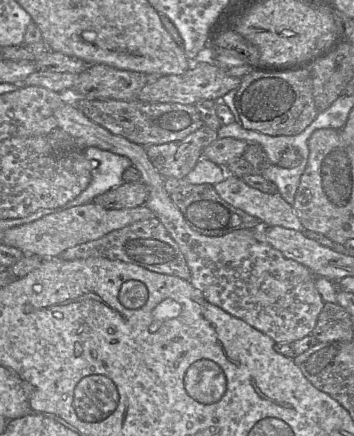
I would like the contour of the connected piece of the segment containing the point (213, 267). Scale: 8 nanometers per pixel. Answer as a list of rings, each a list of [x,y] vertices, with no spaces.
[[[65,95],[65,102],[54,112],[57,128],[70,135],[77,144],[77,150],[96,147],[127,157],[141,174],[141,182],[148,190],[146,205],[164,225],[169,235],[179,246],[190,269],[190,283],[198,289],[207,301],[220,307],[229,314],[242,319],[255,329],[269,336],[276,343],[293,343],[311,335],[324,301],[315,284],[316,276],[304,265],[288,259],[277,249],[260,242],[246,229],[234,230],[223,236],[205,236],[194,231],[185,221],[182,213],[171,200],[165,189],[165,178],[152,165],[145,147],[126,138],[114,135],[107,129],[89,120],[72,103],[71,97]]]

